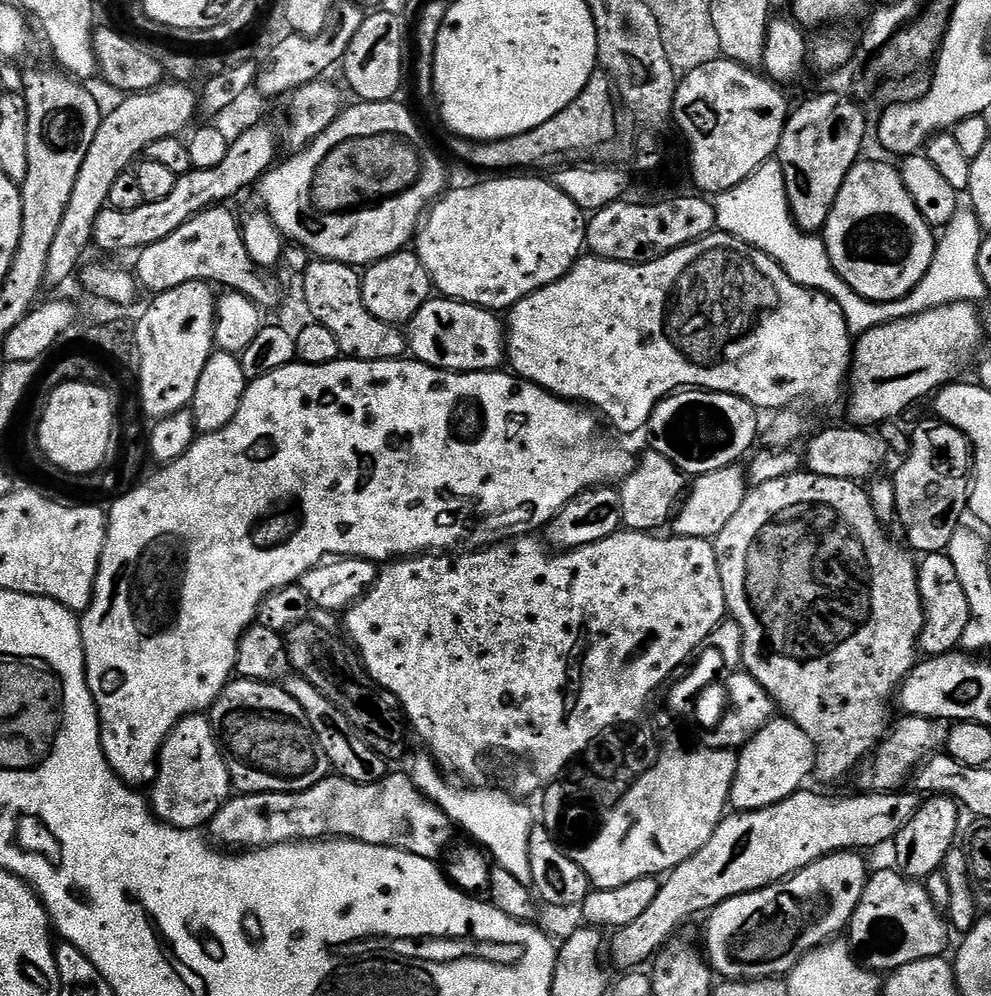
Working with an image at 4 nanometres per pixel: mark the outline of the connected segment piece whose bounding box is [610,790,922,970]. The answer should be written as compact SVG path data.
M904 790L855 794L856 796L844 796L841 800L831 800L828 796L819 796L816 792L808 791L798 791L774 806L759 808L757 812L725 815L714 830L710 842L706 842L706 846L702 846L698 854L686 858L686 862L682 862L663 877L658 898L654 898L654 902L646 906L642 915L634 918L634 922L630 922L625 928L617 928L611 933L610 952L612 948L612 960L620 970L636 970L644 966L644 963L647 965L656 953L679 933L676 931L699 912L707 914L730 898L765 888L767 884L776 884L779 880L787 880L801 868L810 866L815 860L821 860L834 852L865 850L864 848L876 848L887 840L888 843L895 841L906 822L914 818L922 803L919 795L907 796L907 791Z

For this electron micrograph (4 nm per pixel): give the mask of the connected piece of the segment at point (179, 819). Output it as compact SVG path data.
M207 715L185 716L164 740L154 769L150 807L157 820L175 828L200 830L214 818L233 791L221 741Z

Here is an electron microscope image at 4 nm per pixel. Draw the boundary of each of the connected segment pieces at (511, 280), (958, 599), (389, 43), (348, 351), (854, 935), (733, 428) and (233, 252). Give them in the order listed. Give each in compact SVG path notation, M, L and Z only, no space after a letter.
M504 174L499 178L488 178L485 184L476 184L473 188L456 188L445 191L444 195L428 209L415 237L414 251L416 257L426 266L426 270L432 279L432 287L441 297L449 300L461 300L463 304L477 304L479 308L489 310L511 310L522 298L558 282L566 275L576 261L580 259L586 248L588 238L588 226L586 223L585 209L579 208L573 200L566 198L561 188L556 187L551 179L539 180L532 174Z
M943 552L927 553L919 561L916 581L920 591L920 601L924 611L924 625L918 637L918 648L925 657L944 656L960 648L960 639L970 620L970 605L965 591L957 579L957 571L950 558Z
M380 11L365 15L342 61L344 76L356 95L355 99L369 104L399 97L400 83L404 80L404 55L410 52L409 25L407 28L403 18L392 12Z
M319 258L313 259L308 265L308 269L302 273L302 280L304 280L304 304L308 307L308 312L313 321L322 326L326 326L326 330L330 330L330 334L334 334L334 339L337 340L340 347L341 357L349 360L361 360L362 362L382 362L383 360L398 360L401 359L409 351L408 342L405 333L401 331L395 324L387 324L382 322L382 318L374 318L374 314L370 314L370 310L366 310L366 306L362 302L362 286L360 285L362 276L353 265L343 264L342 262L334 262L333 260L322 260Z
M888 866L881 872L873 871L869 875L862 890L862 898L846 929L846 940L856 959L865 968L877 974L887 974L895 968L910 966L910 962L918 962L922 958L944 956L948 948L948 932L950 933L949 925L941 909L930 898L927 887L921 881L909 880L907 876L896 871L895 867Z
M677 390L656 405L648 420L646 432L647 435L652 435L652 442L650 442L652 450L664 455L686 477L695 478L702 474L710 474L714 470L731 468L740 462L744 455L747 457L753 451L752 443L758 440L756 416L758 416L757 409L753 408L750 401L743 400L741 396L735 396L729 392Z
M217 206L200 212L190 222L178 226L170 238L154 242L139 249L140 261L134 267L134 275L140 281L141 289L159 294L182 282L207 280L213 286L224 290L240 292L250 298L261 310L276 308L280 304L280 284L276 272L258 266L250 254L246 254L246 242L242 242L240 220L231 212L231 207Z

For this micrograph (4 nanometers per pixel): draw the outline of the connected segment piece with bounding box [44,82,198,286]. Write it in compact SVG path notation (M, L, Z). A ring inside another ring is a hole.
M164 82L149 92L128 94L121 100L124 101L109 116L107 113L101 119L98 134L94 134L94 142L90 142L90 150L86 150L86 158L82 161L82 170L78 170L70 202L66 202L66 214L62 214L62 223L54 233L50 254L46 257L45 285L64 284L71 276L73 279L77 275L85 259L84 247L92 244L94 222L98 214L104 211L110 186L114 186L118 174L129 171L137 157L147 153L148 147L158 142L158 138L180 136L183 128L198 116L197 93L187 84Z

